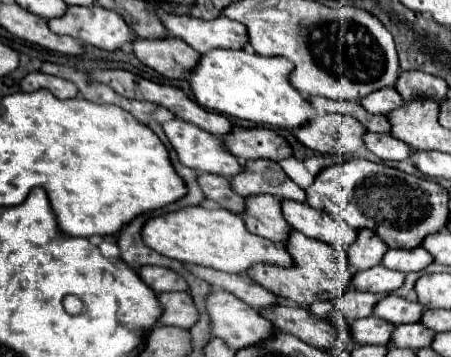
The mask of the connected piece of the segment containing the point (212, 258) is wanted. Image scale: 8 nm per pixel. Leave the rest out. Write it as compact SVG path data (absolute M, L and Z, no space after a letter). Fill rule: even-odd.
M187 207L169 215L153 217L145 223L143 237L151 249L165 257L177 259L181 263L219 269L225 273L245 273L257 263L293 267L293 259L287 253L285 245L277 245L273 241L249 233L245 221L225 209Z

